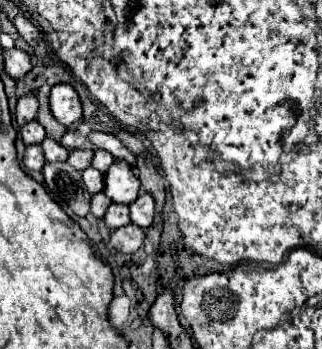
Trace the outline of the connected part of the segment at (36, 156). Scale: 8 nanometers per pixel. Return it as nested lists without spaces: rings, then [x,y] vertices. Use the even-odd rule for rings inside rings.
[[[41,144],[27,146],[25,158],[23,158],[23,166],[25,166],[27,170],[41,170],[41,168],[45,166],[45,156],[43,156]]]

